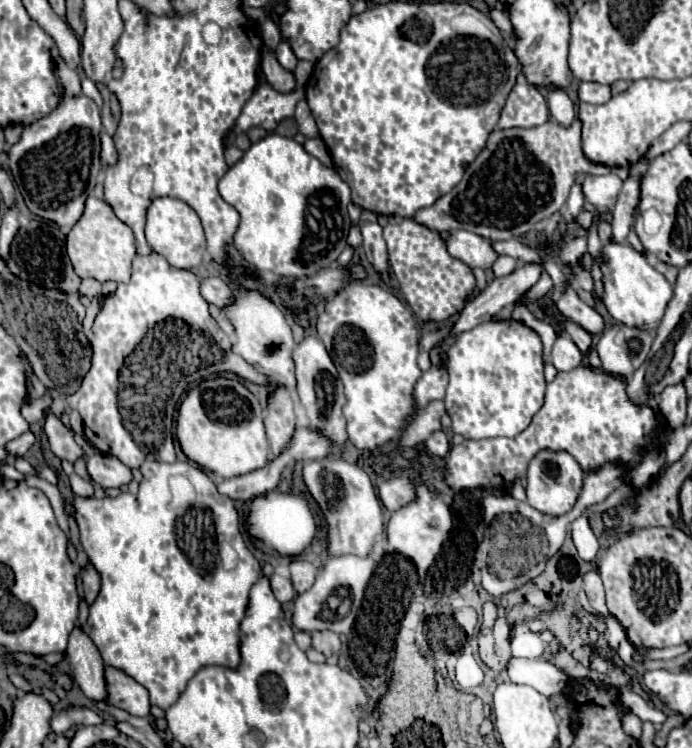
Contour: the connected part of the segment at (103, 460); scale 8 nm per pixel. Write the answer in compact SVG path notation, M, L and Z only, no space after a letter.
M96 452L86 460L86 466L88 474L102 488L120 488L132 482L132 470L126 464L122 464L116 456Z

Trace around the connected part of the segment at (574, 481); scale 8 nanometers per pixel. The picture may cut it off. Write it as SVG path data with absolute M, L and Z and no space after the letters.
M540 450L528 464L526 470L526 496L528 504L544 514L560 516L570 512L570 508L576 504L578 492L582 490L582 478L584 472L576 458L568 452L554 452L554 450Z

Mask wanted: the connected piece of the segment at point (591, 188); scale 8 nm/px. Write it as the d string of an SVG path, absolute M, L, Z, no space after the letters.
M614 172L606 174L606 176L586 174L586 178L582 182L582 194L596 208L614 208L616 192L620 193L622 185L623 181Z

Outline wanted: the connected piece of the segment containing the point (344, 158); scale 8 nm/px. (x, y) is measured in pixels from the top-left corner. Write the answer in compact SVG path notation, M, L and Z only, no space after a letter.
M390 2L384 6L368 8L366 12L354 14L350 18L350 22L340 32L338 46L334 46L330 52L326 52L314 64L312 78L306 86L306 102L308 102L310 112L318 124L320 138L324 140L324 144L332 156L334 170L352 190L352 202L356 206L360 206L364 210L372 210L376 214L384 214L384 216L398 214L398 216L410 218L416 214L416 210L434 204L440 196L450 192L462 180L466 166L470 162L474 162L474 158L486 146L486 140L500 118L506 96L510 94L512 86L516 84L518 74L520 74L518 60L516 60L510 44L506 42L506 38L502 38L502 32L494 26L490 16L478 12L470 4L460 4L460 2L422 2L422 4Z

